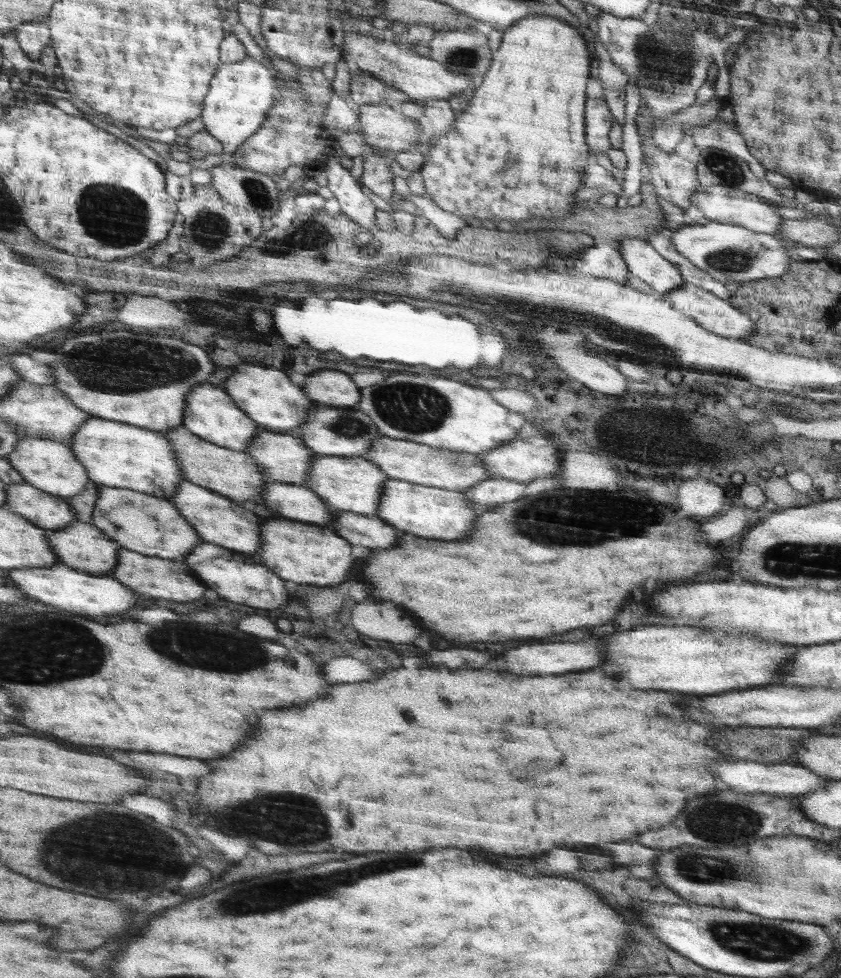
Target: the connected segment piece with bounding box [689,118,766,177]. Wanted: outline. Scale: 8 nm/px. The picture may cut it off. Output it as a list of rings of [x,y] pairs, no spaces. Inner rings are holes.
[[[716,118],[708,122],[706,126],[690,129],[689,135],[692,136],[696,148],[727,150],[729,153],[742,158],[756,177],[765,177],[765,168],[750,154],[744,137],[740,135],[740,131],[738,131],[734,123],[728,124],[728,122],[723,122],[723,120]]]

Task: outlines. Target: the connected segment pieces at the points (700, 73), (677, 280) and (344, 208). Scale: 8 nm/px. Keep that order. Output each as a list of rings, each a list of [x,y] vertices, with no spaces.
[[[601,12],[597,16],[598,41],[610,53],[612,62],[634,80],[640,93],[640,100],[651,112],[652,118],[666,119],[674,116],[681,108],[688,108],[696,102],[696,92],[706,80],[706,70],[714,62],[718,66],[715,95],[727,101],[730,95],[730,77],[725,53],[736,44],[747,40],[747,28],[730,26],[725,38],[720,39],[714,30],[696,28],[693,36],[672,30],[669,20],[658,20],[647,25],[643,20],[613,16]]]
[[[628,238],[618,240],[618,248],[629,266],[631,276],[643,280],[660,294],[678,290],[687,283],[678,268],[665,260],[649,242]]]
[[[332,156],[323,164],[328,178],[328,188],[341,206],[341,212],[360,226],[368,229],[377,227],[375,204],[360,190],[357,179],[350,175],[350,169],[340,165],[338,158]]]

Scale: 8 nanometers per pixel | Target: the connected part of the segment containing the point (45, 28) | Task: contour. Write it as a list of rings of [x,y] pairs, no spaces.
[[[48,21],[23,24],[17,28],[16,35],[23,50],[35,61],[40,61],[44,50],[53,43],[51,26]]]

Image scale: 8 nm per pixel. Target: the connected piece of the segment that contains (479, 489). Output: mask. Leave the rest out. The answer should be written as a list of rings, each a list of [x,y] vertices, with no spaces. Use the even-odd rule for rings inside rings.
[[[492,478],[467,489],[464,494],[480,513],[499,504],[504,504],[504,502],[522,499],[523,496],[526,496],[526,483],[520,484],[514,480]]]

